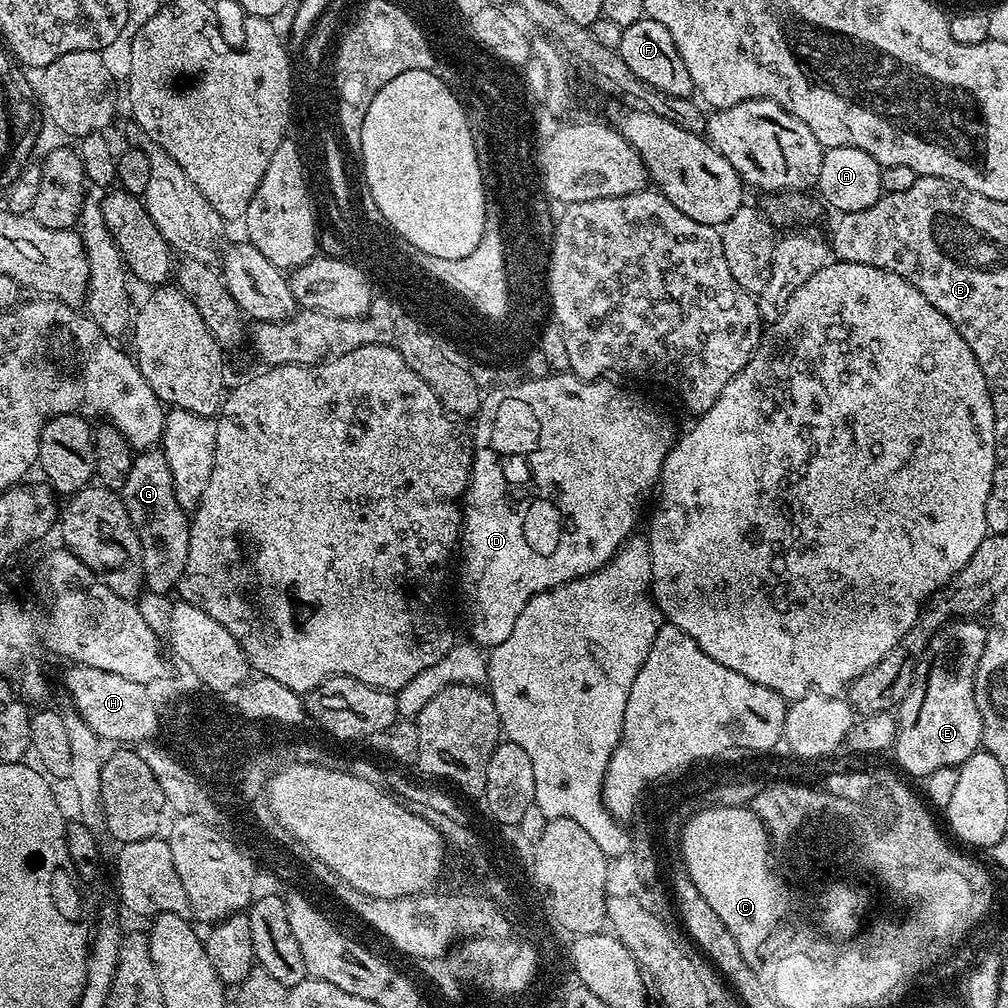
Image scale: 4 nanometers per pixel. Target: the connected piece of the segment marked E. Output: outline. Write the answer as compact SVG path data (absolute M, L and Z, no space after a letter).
M956 618L932 635L928 649L914 668L912 687L898 705L896 717L896 742L894 753L900 763L899 771L912 776L927 778L934 770L943 767L959 769L960 765L982 748L982 714L978 714L976 701L976 667L982 658L987 627L976 618Z

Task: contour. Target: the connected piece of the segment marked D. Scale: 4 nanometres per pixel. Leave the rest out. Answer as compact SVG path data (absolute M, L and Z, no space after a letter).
M563 370L536 379L524 378L519 382L496 386L483 393L480 410L474 420L476 433L473 431L470 436L472 476L468 480L468 489L464 492L462 501L462 539L458 545L458 564L460 560L460 592L468 603L469 614L472 615L471 639L485 649L497 648L499 644L506 642L506 638L510 638L510 630L514 630L518 614L522 614L532 596L588 576L608 563L625 540L633 535L636 512L643 510L648 495L651 492L653 495L654 489L659 485L664 459L668 456L668 449L674 444L672 438L668 439L672 430L662 415L652 408L644 408L642 401L628 400L624 392L612 392L612 382L608 378L580 380L571 371Z

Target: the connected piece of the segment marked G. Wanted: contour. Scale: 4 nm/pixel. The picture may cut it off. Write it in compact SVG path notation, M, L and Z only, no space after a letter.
M144 450L135 457L130 472L126 474L122 499L140 539L147 591L167 596L179 585L184 573L190 542L190 516L174 498L174 482L163 451Z

